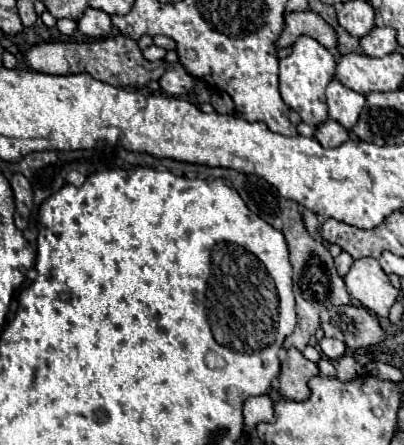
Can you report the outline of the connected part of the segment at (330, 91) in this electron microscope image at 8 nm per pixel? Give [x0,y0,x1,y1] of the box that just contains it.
[326,79,366,131]

